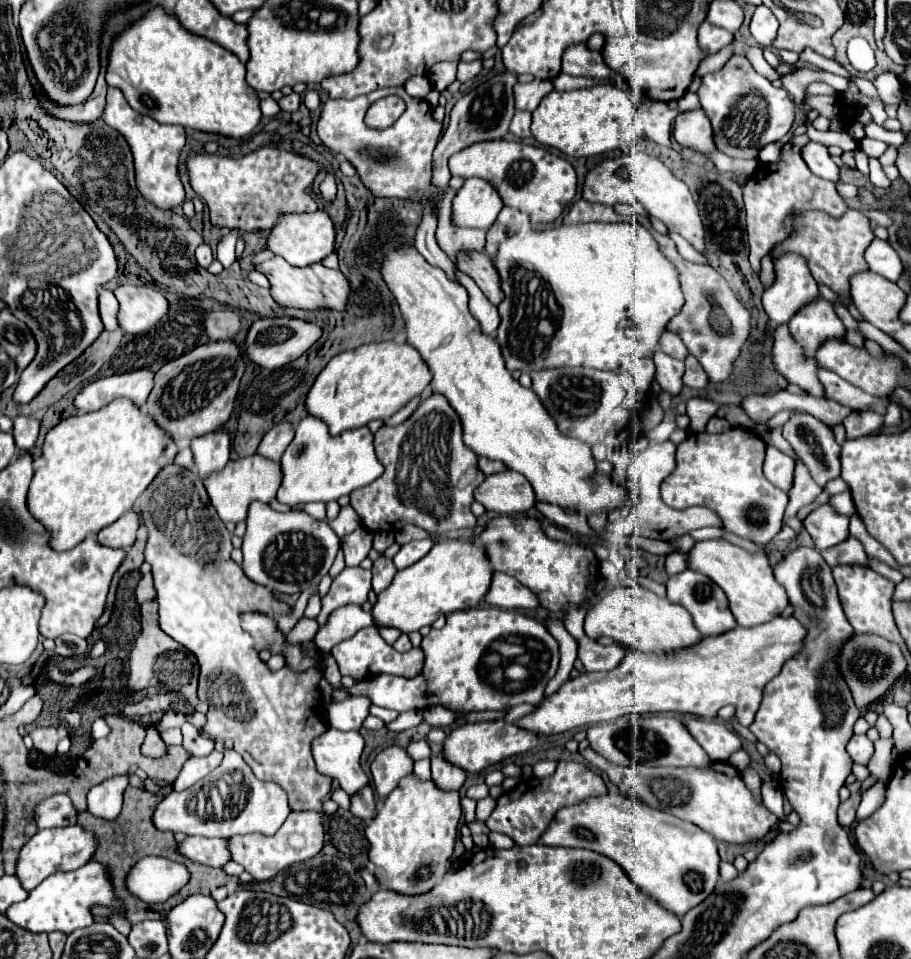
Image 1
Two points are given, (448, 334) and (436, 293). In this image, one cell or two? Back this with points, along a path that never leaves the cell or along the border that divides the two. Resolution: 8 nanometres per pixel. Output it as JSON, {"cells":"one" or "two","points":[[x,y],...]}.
{"cells":"one","points":[[447,313]]}

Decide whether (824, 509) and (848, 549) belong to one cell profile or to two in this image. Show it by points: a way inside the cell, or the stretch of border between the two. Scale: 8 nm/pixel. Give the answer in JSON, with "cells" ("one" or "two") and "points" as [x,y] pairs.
{"cells":"two","points":[[820,551],[826,550],[827,548],[831,548],[831,546],[839,545],[841,542],[843,542],[843,540],[846,540],[850,535]]}

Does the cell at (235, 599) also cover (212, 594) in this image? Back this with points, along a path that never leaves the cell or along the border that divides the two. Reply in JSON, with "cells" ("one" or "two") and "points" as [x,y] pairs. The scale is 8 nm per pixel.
{"cells":"one","points":[[223,601]]}

